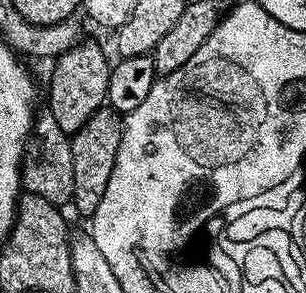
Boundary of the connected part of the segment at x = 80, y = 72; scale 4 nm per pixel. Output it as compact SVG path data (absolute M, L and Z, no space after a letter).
M82 41L67 49L67 53L58 55L52 67L47 109L55 117L59 129L63 129L65 135L72 137L76 131L83 129L83 125L87 125L91 113L106 106L111 59L105 56L105 51L99 44Z

